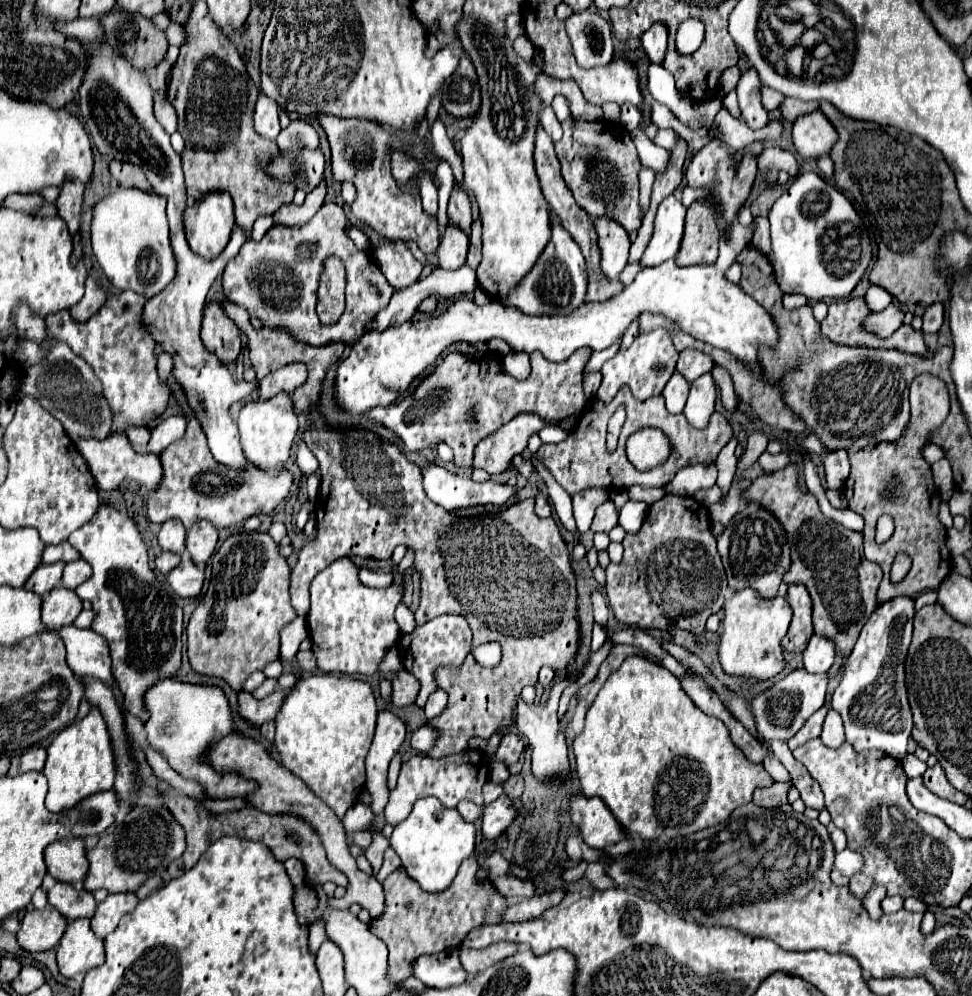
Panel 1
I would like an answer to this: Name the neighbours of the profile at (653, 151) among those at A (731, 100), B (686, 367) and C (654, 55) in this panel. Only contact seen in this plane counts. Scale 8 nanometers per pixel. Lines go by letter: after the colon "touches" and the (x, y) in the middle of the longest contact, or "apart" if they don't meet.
A: apart
B: apart
C: apart

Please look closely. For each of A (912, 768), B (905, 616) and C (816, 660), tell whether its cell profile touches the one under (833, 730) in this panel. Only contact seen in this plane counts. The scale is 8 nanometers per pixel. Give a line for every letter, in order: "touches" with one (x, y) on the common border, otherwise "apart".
A: apart
B: touches (842, 721)
C: apart

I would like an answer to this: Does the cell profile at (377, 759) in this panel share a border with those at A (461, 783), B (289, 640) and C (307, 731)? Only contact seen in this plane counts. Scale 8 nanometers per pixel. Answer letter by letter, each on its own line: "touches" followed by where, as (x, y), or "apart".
A: touches (387, 800)
B: apart
C: touches (369, 749)

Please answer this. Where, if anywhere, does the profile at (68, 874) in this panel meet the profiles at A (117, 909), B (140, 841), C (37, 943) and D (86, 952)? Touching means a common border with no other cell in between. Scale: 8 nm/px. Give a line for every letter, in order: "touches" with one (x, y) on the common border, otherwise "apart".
A: apart
B: touches (87, 867)
C: apart
D: apart

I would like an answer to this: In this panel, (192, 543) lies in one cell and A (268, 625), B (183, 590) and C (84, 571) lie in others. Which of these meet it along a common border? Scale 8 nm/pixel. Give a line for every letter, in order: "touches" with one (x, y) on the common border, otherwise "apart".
A: touches (212, 555)
B: touches (193, 561)
C: apart

